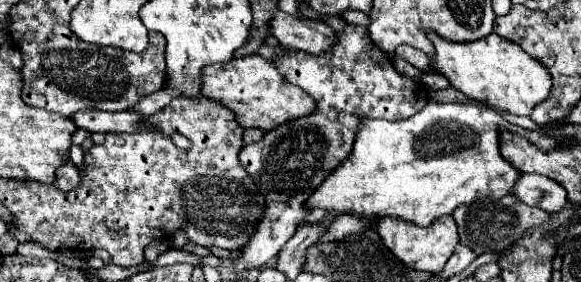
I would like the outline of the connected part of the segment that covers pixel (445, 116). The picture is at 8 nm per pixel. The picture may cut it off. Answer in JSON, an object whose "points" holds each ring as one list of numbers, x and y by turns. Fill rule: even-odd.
{"points":[[430,103,410,119,396,123,360,117,352,153,308,197,308,215,300,225,324,223,326,217,334,213,366,219,396,217,426,227,436,217,450,215,458,205,482,197,504,197,514,187,520,171,500,155,498,131,502,127,526,133,540,149,564,145,562,139,510,125,494,111,474,105]]}

